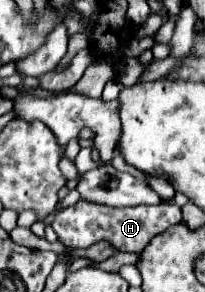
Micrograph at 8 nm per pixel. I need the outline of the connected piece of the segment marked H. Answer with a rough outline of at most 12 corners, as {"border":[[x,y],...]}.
{"border":[[79,198],[51,226],[65,246],[143,252],[181,222],[175,204],[111,208]]}

